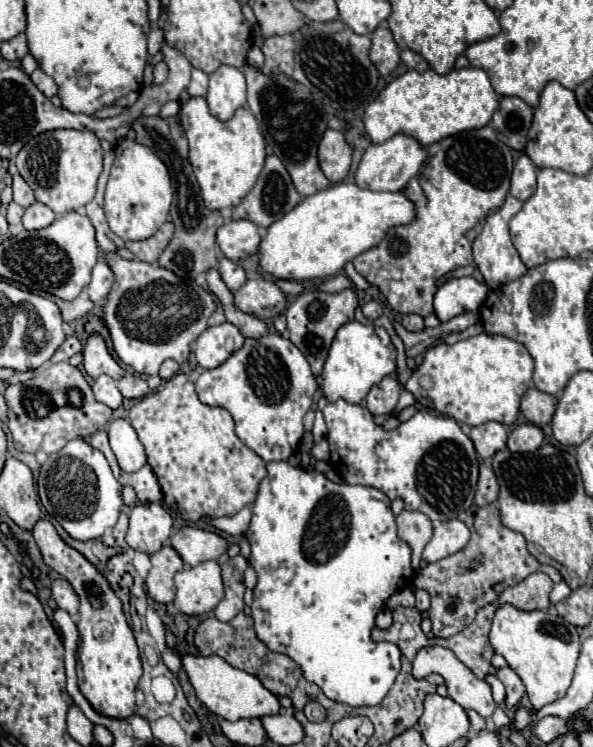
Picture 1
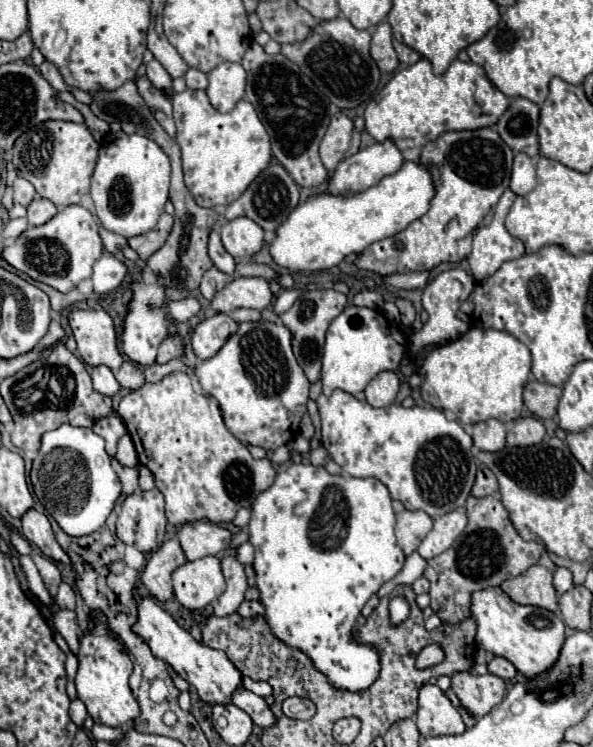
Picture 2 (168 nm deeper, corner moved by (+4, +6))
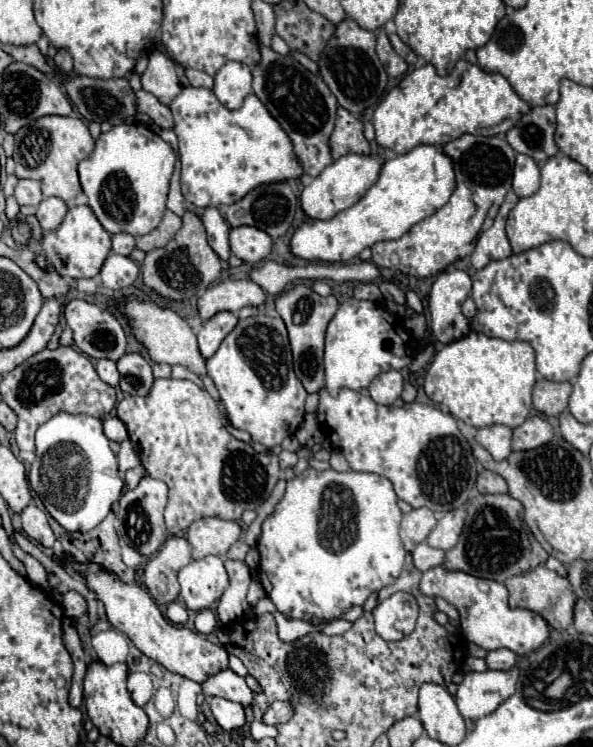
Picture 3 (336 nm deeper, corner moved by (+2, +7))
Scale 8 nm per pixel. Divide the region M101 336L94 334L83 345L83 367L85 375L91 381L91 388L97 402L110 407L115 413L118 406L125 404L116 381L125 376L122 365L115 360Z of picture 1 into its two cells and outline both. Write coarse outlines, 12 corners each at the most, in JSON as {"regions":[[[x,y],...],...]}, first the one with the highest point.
{"regions":[[[101,336],[83,345],[82,371],[90,381],[114,381],[124,368],[108,353]],[[103,375],[93,379],[96,401],[115,413],[125,404],[116,381]]]}

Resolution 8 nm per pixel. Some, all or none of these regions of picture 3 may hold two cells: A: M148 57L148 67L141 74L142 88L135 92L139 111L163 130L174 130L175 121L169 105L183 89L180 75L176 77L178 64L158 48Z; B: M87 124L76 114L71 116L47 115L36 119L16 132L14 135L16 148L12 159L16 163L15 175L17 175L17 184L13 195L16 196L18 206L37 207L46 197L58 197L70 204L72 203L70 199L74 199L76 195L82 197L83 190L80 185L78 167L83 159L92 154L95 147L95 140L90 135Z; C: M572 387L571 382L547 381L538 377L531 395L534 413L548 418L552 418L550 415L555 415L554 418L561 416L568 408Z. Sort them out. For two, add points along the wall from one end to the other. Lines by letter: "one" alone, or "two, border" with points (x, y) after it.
A: two, border (141, 89), (148, 90), (168, 105)
B: two, border (16, 179), (34, 178), (40, 184), (40, 192), (44, 198)
C: one

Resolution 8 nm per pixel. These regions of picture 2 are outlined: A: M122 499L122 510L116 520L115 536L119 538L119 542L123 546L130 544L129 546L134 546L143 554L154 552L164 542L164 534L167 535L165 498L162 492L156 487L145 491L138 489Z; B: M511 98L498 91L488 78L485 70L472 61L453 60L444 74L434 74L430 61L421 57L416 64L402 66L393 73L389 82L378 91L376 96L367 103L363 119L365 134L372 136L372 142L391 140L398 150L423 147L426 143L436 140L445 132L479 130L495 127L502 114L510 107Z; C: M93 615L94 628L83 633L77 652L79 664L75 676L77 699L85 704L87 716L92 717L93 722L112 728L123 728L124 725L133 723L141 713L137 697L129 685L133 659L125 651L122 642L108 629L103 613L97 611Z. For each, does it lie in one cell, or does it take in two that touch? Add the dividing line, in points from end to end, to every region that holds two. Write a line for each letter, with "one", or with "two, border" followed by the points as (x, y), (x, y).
A: one
B: one
C: one

